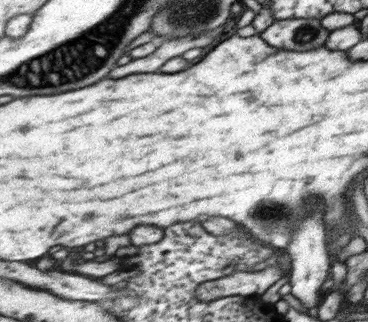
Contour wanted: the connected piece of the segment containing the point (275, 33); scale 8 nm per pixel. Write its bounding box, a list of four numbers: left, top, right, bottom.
[260,19,328,51]

